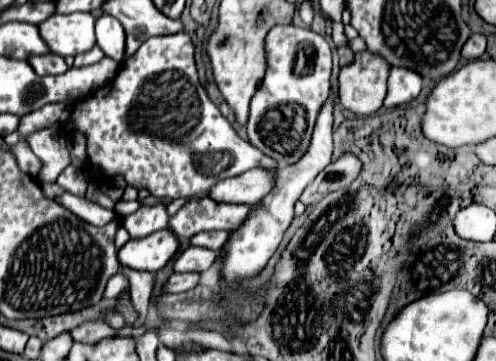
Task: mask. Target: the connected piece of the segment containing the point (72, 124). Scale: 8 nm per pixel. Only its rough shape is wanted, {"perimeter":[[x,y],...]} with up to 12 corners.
{"perimeter":[[150,37],[74,107],[94,171],[176,199],[272,157]]}

